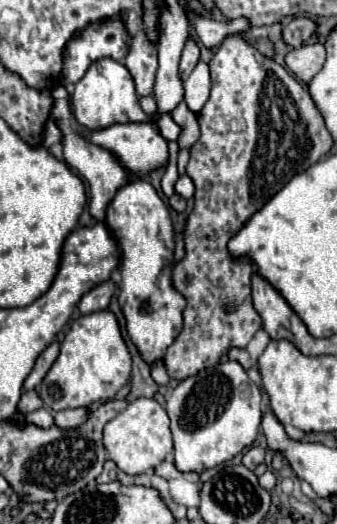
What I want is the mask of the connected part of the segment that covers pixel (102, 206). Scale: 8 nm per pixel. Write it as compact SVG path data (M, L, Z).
M59 85L59 87L53 91L53 97L55 97L55 105L53 105L51 115L55 117L55 121L59 123L63 135L65 135L65 139L63 139L63 155L65 155L65 161L67 161L71 167L75 167L75 169L87 179L89 191L91 191L89 213L91 213L97 221L103 221L103 219L105 219L105 209L107 209L109 201L113 199L113 193L117 193L117 189L119 189L121 185L125 185L125 183L131 181L131 173L119 163L119 159L117 159L111 151L107 151L107 149L103 149L103 147L99 147L99 145L93 145L93 143L89 143L89 141L85 141L83 137L79 137L79 135L71 129L71 123L69 123L71 113L69 113L69 103L67 103L67 91L65 91L63 85Z

